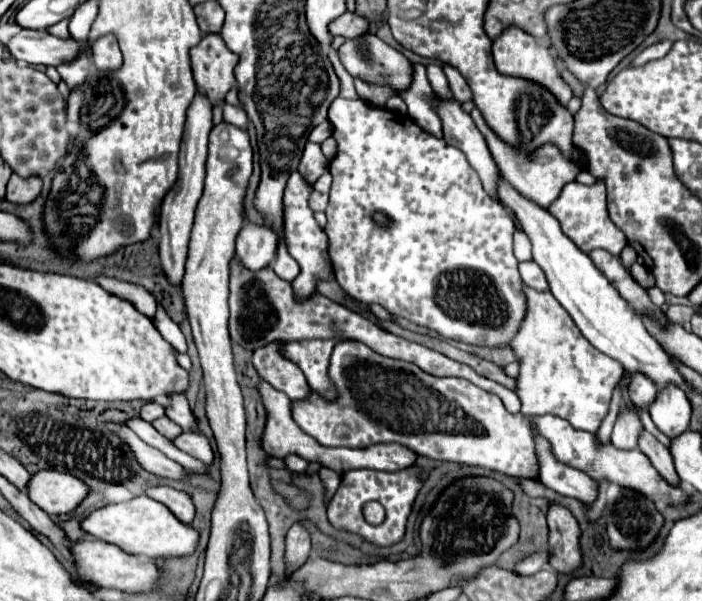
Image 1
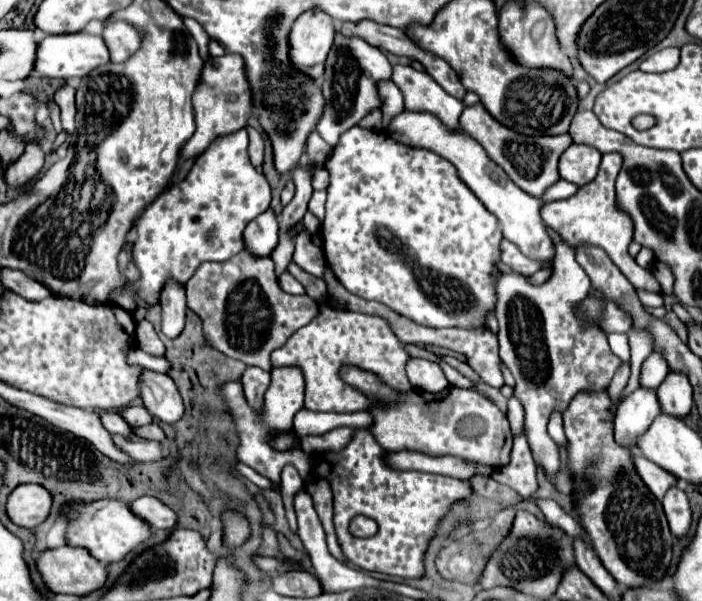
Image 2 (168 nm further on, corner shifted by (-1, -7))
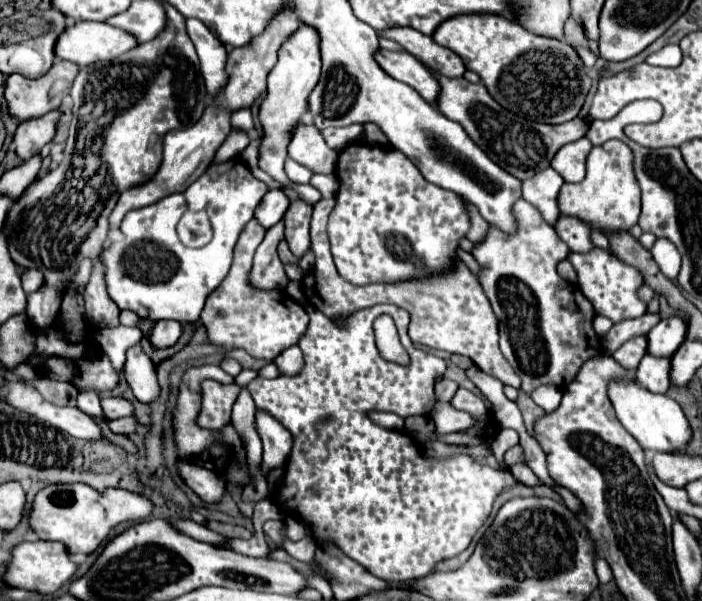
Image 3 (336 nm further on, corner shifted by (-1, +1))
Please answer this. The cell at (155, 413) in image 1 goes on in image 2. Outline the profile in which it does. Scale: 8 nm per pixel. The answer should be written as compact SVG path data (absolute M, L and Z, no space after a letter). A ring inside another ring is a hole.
M132 406L132 408L126 408L120 412L132 426L144 426L144 424L150 424L152 422L152 414L144 408L144 406Z

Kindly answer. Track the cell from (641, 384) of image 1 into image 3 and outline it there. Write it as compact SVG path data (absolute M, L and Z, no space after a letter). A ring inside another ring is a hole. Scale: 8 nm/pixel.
M670 316L660 320L648 332L648 354L652 356L672 356L686 338L686 320L682 316Z

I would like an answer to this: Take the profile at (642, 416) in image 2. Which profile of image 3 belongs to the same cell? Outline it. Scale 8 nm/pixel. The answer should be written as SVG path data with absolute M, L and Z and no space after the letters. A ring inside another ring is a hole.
M646 354L636 370L636 380L640 380L640 384L644 384L650 392L664 394L670 386L670 358Z

